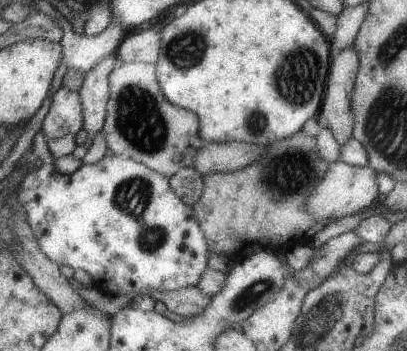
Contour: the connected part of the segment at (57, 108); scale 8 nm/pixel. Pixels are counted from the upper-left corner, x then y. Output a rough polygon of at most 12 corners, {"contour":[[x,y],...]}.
{"contour":[[62,85],[42,131],[52,139],[84,127],[81,93]]}

